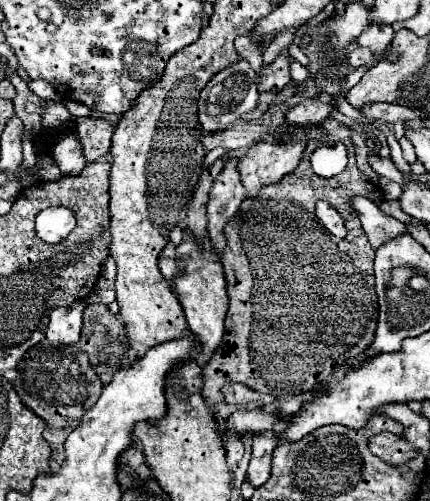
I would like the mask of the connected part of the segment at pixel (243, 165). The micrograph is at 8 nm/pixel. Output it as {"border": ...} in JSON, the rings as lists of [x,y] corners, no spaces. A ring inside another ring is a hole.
{"border":[[[303,142],[295,144],[255,144],[239,160],[237,170],[245,186],[247,198],[257,196],[265,186],[281,182],[283,176],[293,172],[305,150]]]}

